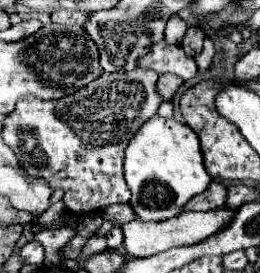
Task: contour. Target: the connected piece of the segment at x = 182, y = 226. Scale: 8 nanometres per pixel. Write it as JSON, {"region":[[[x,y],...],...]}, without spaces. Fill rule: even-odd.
{"region":[[[224,205],[220,209],[212,211],[202,211],[202,213],[180,213],[178,217],[166,219],[166,221],[140,221],[134,219],[128,225],[124,225],[124,251],[130,257],[150,257],[154,253],[172,249],[172,247],[182,247],[182,245],[194,245],[214,233],[218,233],[224,225],[228,225],[234,217],[234,211]]]}

